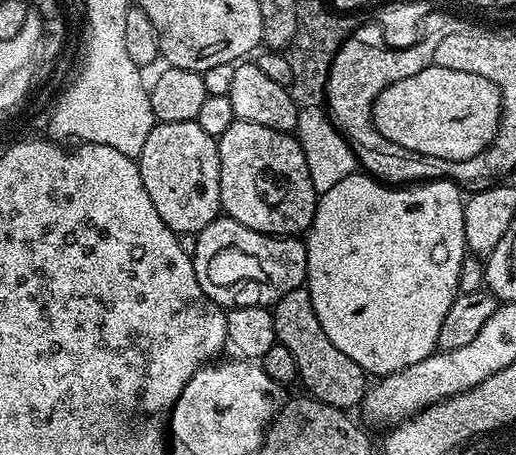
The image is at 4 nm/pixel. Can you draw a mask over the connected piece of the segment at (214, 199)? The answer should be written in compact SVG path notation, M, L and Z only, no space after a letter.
M197 119L184 122L155 123L154 129L144 141L144 150L136 157L140 170L140 182L144 182L144 190L148 190L148 198L152 198L152 206L156 206L156 214L164 218L164 222L175 234L204 231L213 220L219 219L222 212L220 202L220 154L218 141L204 130L200 130Z

